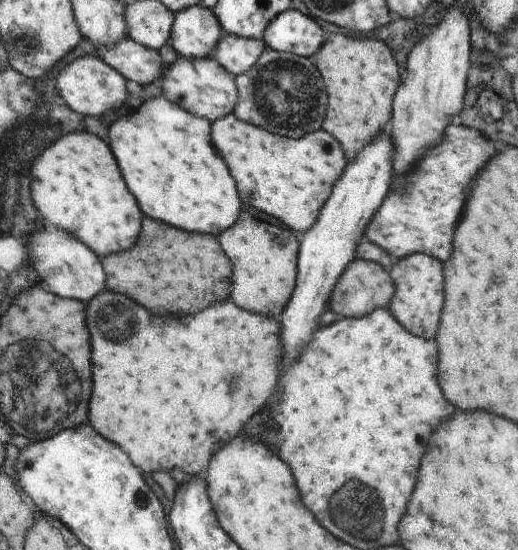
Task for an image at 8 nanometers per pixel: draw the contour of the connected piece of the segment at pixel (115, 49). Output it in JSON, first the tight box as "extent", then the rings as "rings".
{"extent":[96,38,168,84],"rings":[[[126,38],[111,47],[96,47],[102,54],[103,61],[117,70],[125,79],[134,80],[138,84],[150,84],[156,78],[165,76],[168,65],[162,63],[157,50],[145,47],[139,42]]]}

